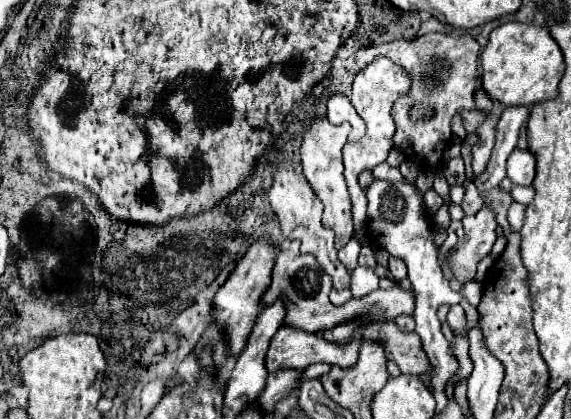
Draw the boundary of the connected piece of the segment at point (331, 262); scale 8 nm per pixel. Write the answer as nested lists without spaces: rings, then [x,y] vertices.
[[[278,163],[276,171],[274,171],[274,185],[268,193],[268,199],[270,199],[270,205],[272,205],[272,211],[274,215],[278,217],[280,221],[280,227],[282,227],[282,237],[284,239],[298,239],[302,245],[300,245],[300,251],[302,253],[308,253],[308,255],[314,255],[316,261],[320,263],[320,267],[324,269],[324,273],[330,275],[332,279],[332,287],[336,291],[344,291],[344,289],[350,289],[350,271],[340,263],[338,259],[338,251],[334,247],[334,233],[326,227],[322,227],[320,223],[320,217],[322,217],[322,203],[320,199],[314,195],[312,187],[308,185],[308,181],[304,179],[304,175],[300,171],[296,171],[292,165],[288,163]]]

